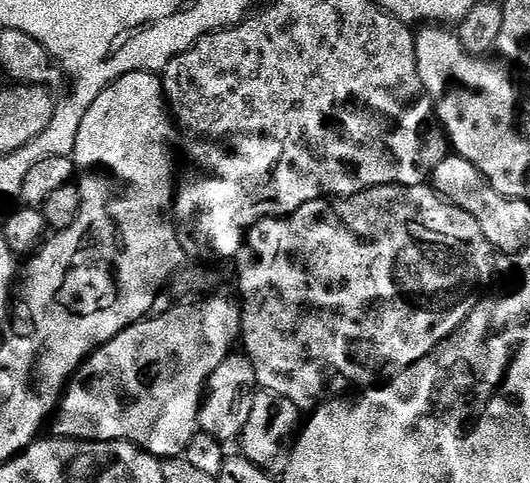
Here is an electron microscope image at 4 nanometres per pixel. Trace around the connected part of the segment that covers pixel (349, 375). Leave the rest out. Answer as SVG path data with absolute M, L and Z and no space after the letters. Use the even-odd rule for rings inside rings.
M380 185L355 195L308 201L308 205L300 205L296 213L283 215L281 219L261 219L246 234L236 266L238 291L242 294L241 350L252 361L252 369L256 369L259 388L280 397L288 397L288 401L296 404L303 413L313 412L315 407L325 403L327 399L341 396L351 389L369 389L383 381L389 381L404 369L416 365L416 361L431 355L470 316L472 309L476 309L478 300L487 294L486 286L495 282L490 275L490 242L488 237L484 237L484 229L480 229L477 221L464 213L464 209L447 203L430 185Z

